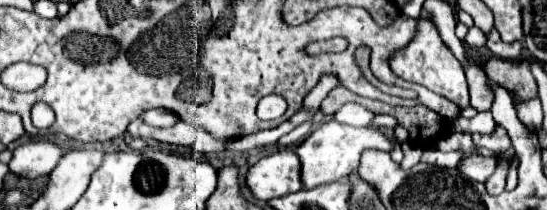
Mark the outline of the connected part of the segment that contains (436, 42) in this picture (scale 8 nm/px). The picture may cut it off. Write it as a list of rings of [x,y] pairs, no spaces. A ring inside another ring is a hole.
[[[418,18],[418,26],[416,26],[416,36],[404,46],[398,48],[390,60],[388,60],[392,72],[408,82],[416,82],[426,86],[428,90],[448,98],[450,102],[458,104],[460,108],[468,106],[468,84],[466,84],[466,76],[464,70],[460,66],[460,62],[454,58],[454,54],[450,52],[450,48],[442,42],[442,38],[438,36],[434,24],[430,24],[428,20]]]

